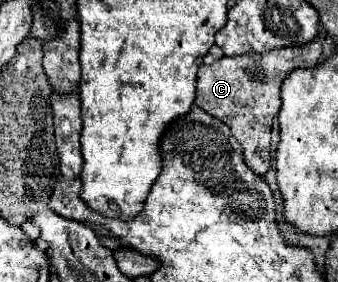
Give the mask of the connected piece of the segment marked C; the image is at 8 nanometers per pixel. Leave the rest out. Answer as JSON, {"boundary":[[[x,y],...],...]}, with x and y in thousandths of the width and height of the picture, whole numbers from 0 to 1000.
{"boundary":[[[938,142],[891,170],[837,170],[760,199],[737,184],[725,199],[654,206],[624,234],[595,234],[583,270],[583,340],[577,369],[678,440],[689,489],[719,525],[725,582],[766,624],[796,603],[796,504],[802,504],[802,433],[831,376],[831,298],[873,241],[920,241],[950,213],[950,156]]]}

